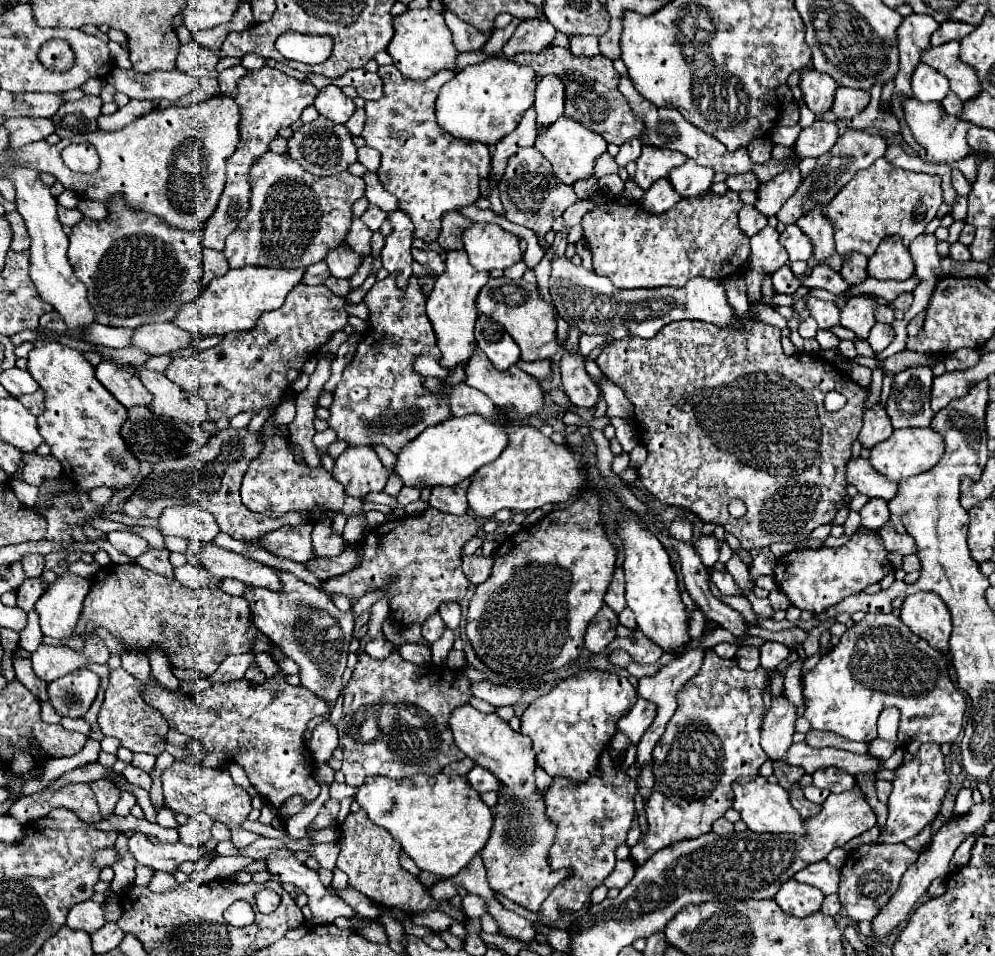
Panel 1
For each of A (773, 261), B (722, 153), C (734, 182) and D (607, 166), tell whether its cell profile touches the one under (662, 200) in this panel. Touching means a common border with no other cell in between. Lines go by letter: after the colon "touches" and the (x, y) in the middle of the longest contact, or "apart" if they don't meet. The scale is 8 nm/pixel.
A: apart
B: apart
C: apart
D: apart

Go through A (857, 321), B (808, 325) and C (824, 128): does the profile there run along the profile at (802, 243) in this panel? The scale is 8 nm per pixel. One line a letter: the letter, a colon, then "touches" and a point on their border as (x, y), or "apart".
A: apart
B: apart
C: apart

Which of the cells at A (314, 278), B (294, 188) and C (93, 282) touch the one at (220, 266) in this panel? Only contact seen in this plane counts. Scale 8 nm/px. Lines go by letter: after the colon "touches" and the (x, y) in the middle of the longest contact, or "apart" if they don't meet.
A: apart
B: touches (226, 259)
C: touches (202, 268)

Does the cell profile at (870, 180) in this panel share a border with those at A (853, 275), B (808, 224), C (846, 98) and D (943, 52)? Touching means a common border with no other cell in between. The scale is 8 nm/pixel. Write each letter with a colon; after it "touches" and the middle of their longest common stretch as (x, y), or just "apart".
A: touches (857, 252)
B: touches (831, 227)
C: apart
D: apart

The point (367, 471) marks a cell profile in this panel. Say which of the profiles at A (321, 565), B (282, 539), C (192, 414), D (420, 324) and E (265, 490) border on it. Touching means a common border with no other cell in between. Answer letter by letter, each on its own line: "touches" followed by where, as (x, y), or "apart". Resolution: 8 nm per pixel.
A: apart
B: apart
C: apart
D: touches (361, 445)
E: touches (339, 483)

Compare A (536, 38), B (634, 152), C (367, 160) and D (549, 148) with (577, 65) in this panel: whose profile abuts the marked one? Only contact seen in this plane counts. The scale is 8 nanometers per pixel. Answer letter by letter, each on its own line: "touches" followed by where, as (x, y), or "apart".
A: touches (530, 52)
B: touches (629, 140)
C: apart
D: touches (586, 128)

